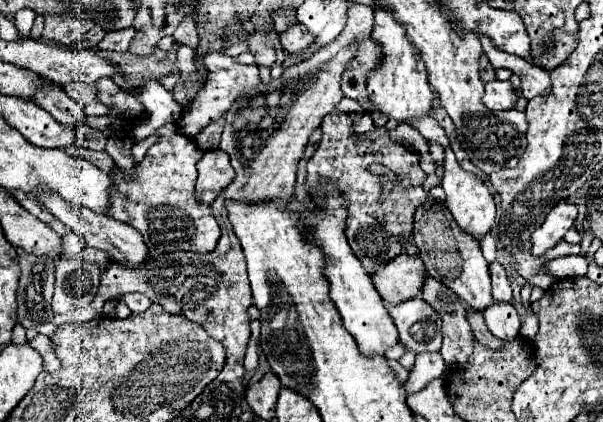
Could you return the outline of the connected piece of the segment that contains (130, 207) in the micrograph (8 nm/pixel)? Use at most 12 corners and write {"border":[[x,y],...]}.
{"border":[[174,124],[116,176],[110,214],[152,252],[212,252],[220,226],[198,204],[204,152]]}

